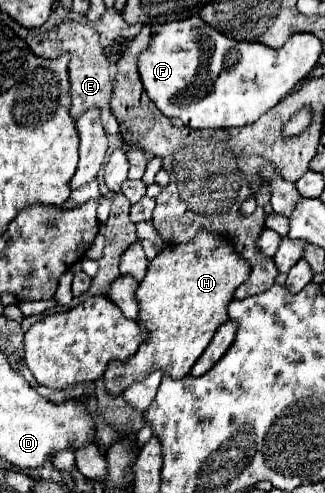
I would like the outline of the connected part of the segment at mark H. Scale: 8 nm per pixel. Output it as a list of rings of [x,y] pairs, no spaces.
[[[200,232],[192,242],[164,248],[148,266],[144,280],[136,290],[140,306],[138,324],[148,332],[138,352],[126,360],[108,364],[104,372],[106,390],[116,396],[132,382],[144,380],[150,372],[162,370],[172,378],[190,374],[194,362],[210,344],[218,326],[228,320],[228,304],[234,290],[248,278],[250,266],[222,236]]]

